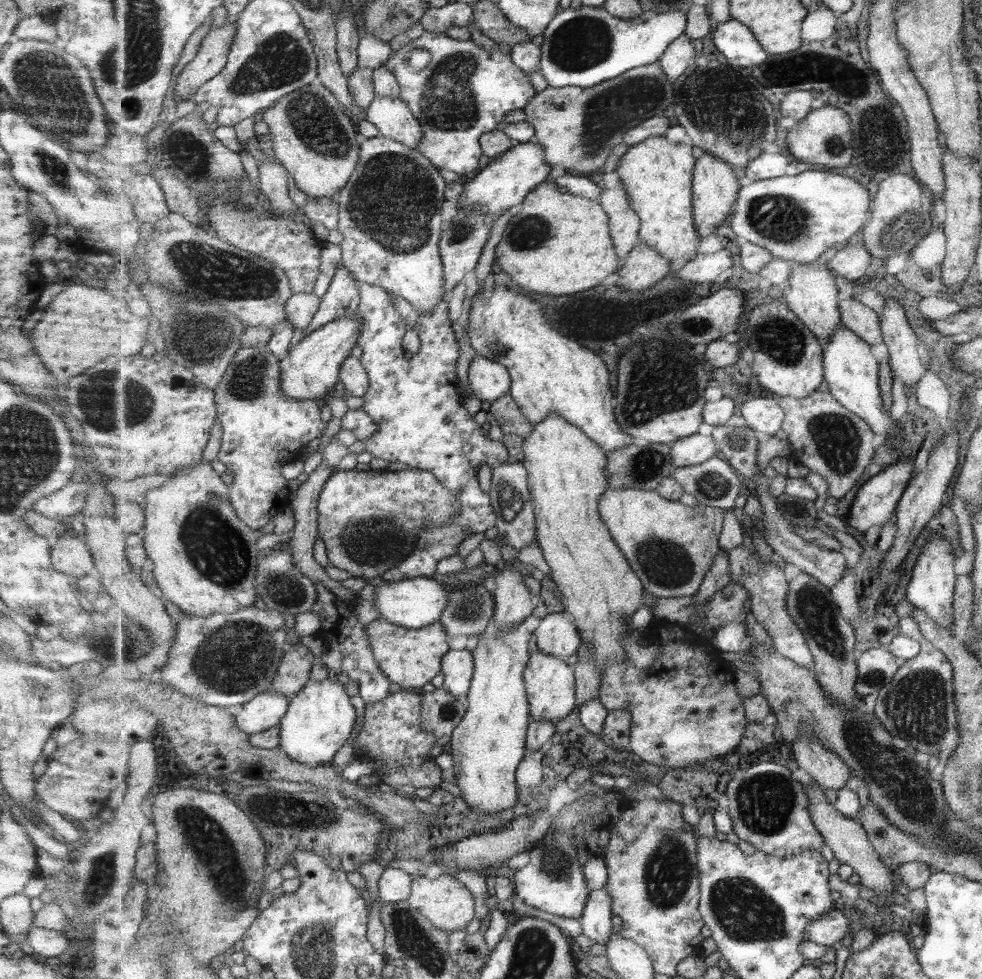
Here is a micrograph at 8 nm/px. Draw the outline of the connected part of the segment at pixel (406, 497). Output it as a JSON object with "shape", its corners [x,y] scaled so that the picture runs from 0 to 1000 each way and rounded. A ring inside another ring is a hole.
{"shape":[[[423,478],[408,481],[347,481],[337,485],[327,502],[324,522],[325,549],[331,553],[336,576],[352,582],[362,590],[388,592],[390,585],[401,581],[425,559],[434,539],[450,537],[469,526],[469,511],[440,482]]]}

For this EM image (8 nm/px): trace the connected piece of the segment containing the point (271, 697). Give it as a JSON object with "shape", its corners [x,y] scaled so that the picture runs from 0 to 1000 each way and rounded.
{"shape":[[[279,706],[277,709],[268,707],[246,720],[245,727],[240,730],[241,742],[255,751],[284,743],[294,725],[294,718],[294,711]]]}

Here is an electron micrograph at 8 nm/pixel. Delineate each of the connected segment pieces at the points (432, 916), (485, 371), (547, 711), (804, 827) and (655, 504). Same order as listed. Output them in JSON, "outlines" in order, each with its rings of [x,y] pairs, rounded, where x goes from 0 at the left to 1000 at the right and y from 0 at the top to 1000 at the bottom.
{"outlines":[[[[449,893],[444,897],[423,896],[420,902],[420,913],[415,918],[420,927],[425,927],[430,936],[439,940],[440,944],[455,953],[464,950],[475,950],[486,938],[486,923],[483,914],[475,907],[474,903],[464,896]]],[[[485,362],[479,371],[477,386],[481,403],[493,414],[502,413],[514,406],[521,396],[517,376],[488,362]]],[[[546,663],[542,665],[534,691],[543,733],[538,744],[537,766],[547,767],[561,758],[567,746],[566,739],[590,723],[586,682],[576,674]]],[[[781,777],[758,787],[754,793],[757,795],[745,797],[739,808],[753,857],[790,875],[810,874],[822,867],[836,868],[840,858],[825,832],[823,806],[808,795],[804,784]]],[[[620,496],[611,513],[611,524],[658,603],[671,611],[707,609],[735,563],[732,545],[738,520],[712,514],[710,518],[679,511],[668,501]]]]}

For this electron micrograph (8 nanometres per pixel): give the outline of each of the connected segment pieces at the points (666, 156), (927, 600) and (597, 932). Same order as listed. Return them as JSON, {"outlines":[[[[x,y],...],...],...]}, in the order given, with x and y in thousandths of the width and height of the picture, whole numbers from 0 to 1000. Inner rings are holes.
{"outlines":[[[[677,139],[660,141],[642,150],[628,172],[641,206],[653,224],[654,245],[681,267],[689,264],[701,267],[707,265],[714,249],[706,212],[708,174],[706,151],[683,146]]],[[[949,549],[946,557],[940,562],[940,566],[936,568],[928,588],[928,594],[924,601],[923,612],[928,615],[929,619],[938,621],[944,629],[950,631],[950,635],[956,641],[962,641],[964,646],[970,644],[970,635],[973,635],[973,616],[974,597],[977,585],[973,579],[973,568],[968,565],[966,554],[962,554],[959,549]]],[[[616,908],[601,911],[595,936],[590,940],[593,955],[607,965],[618,965],[626,953],[623,916]]]]}

